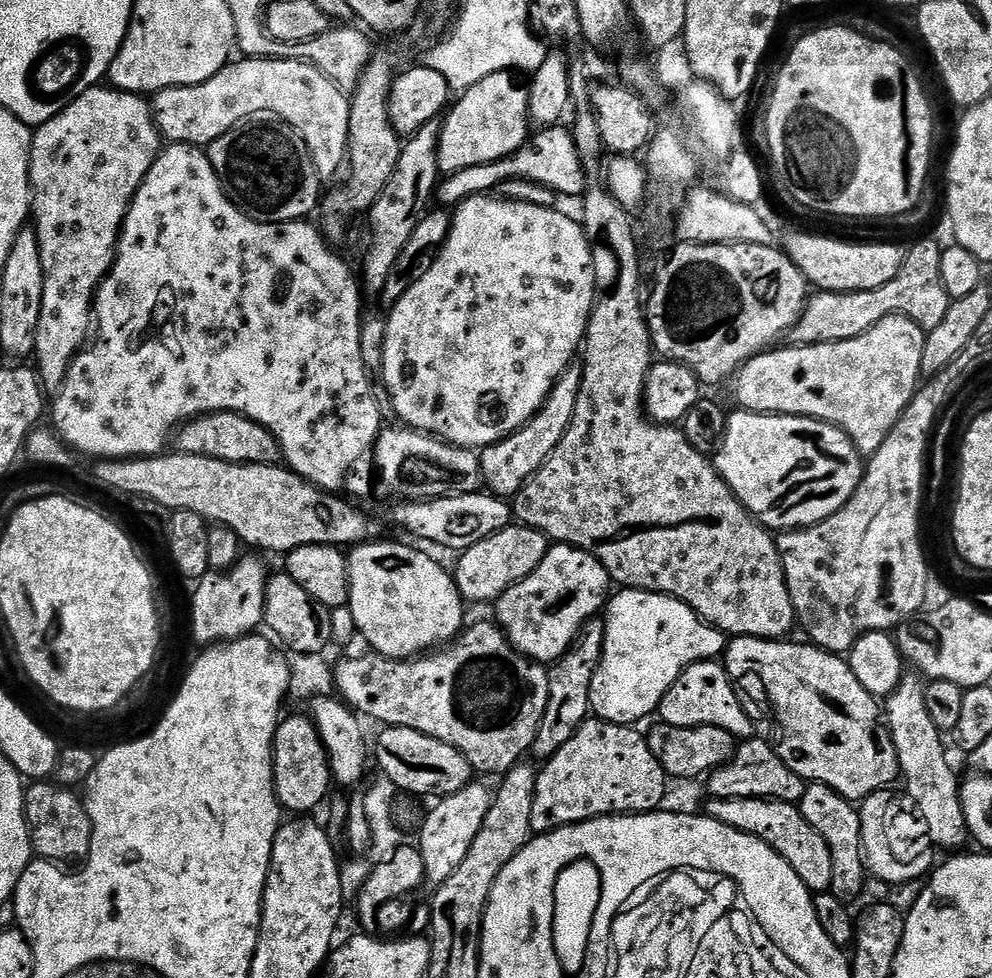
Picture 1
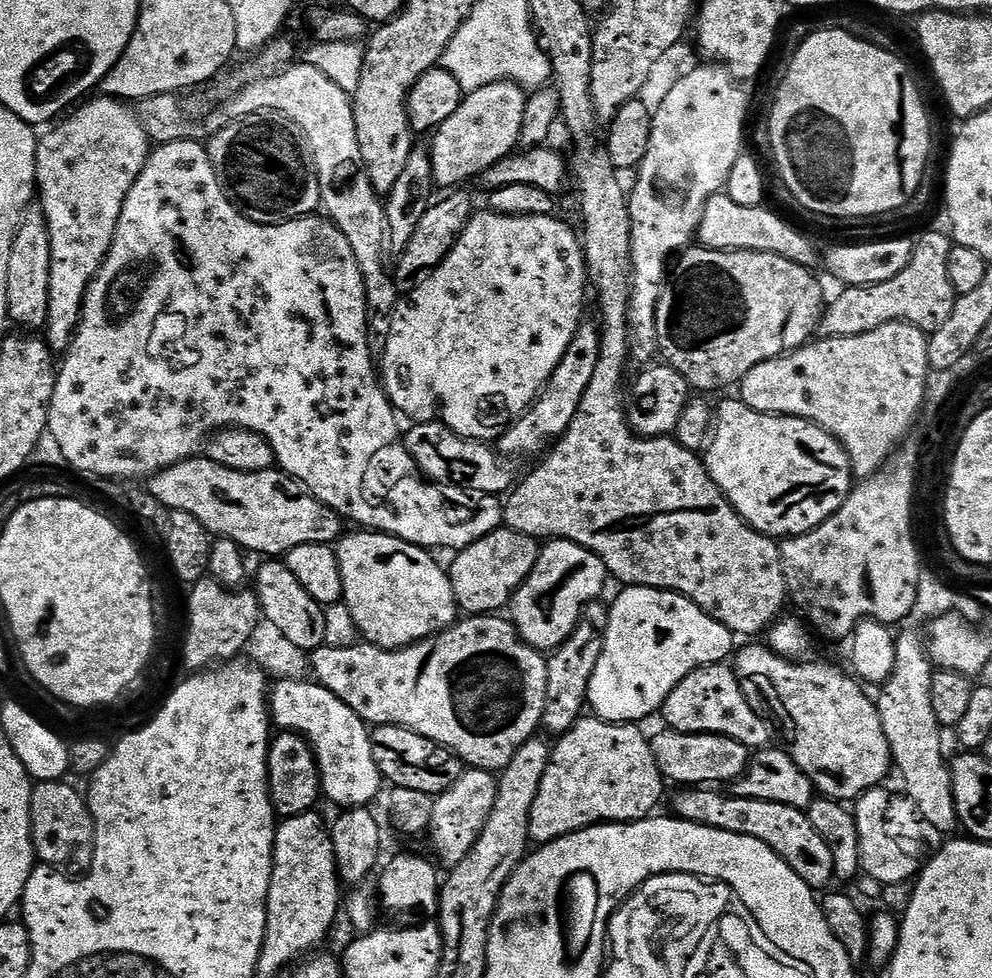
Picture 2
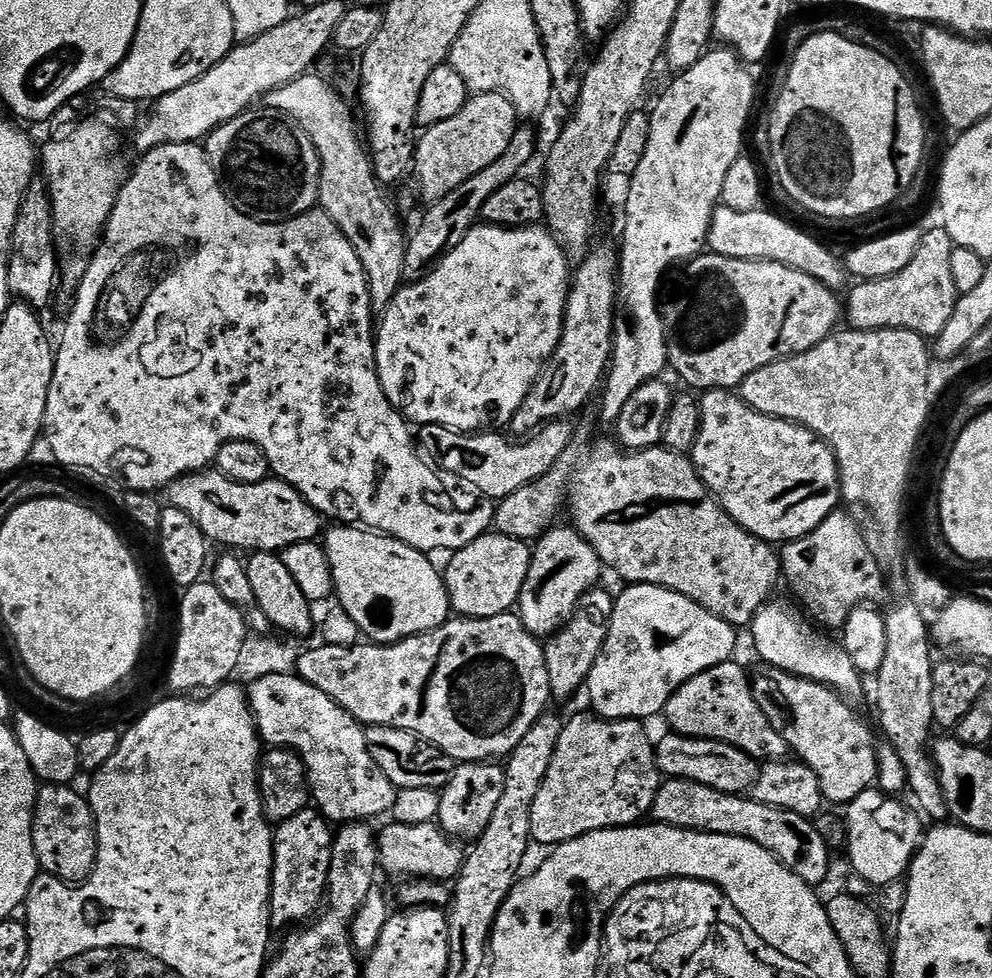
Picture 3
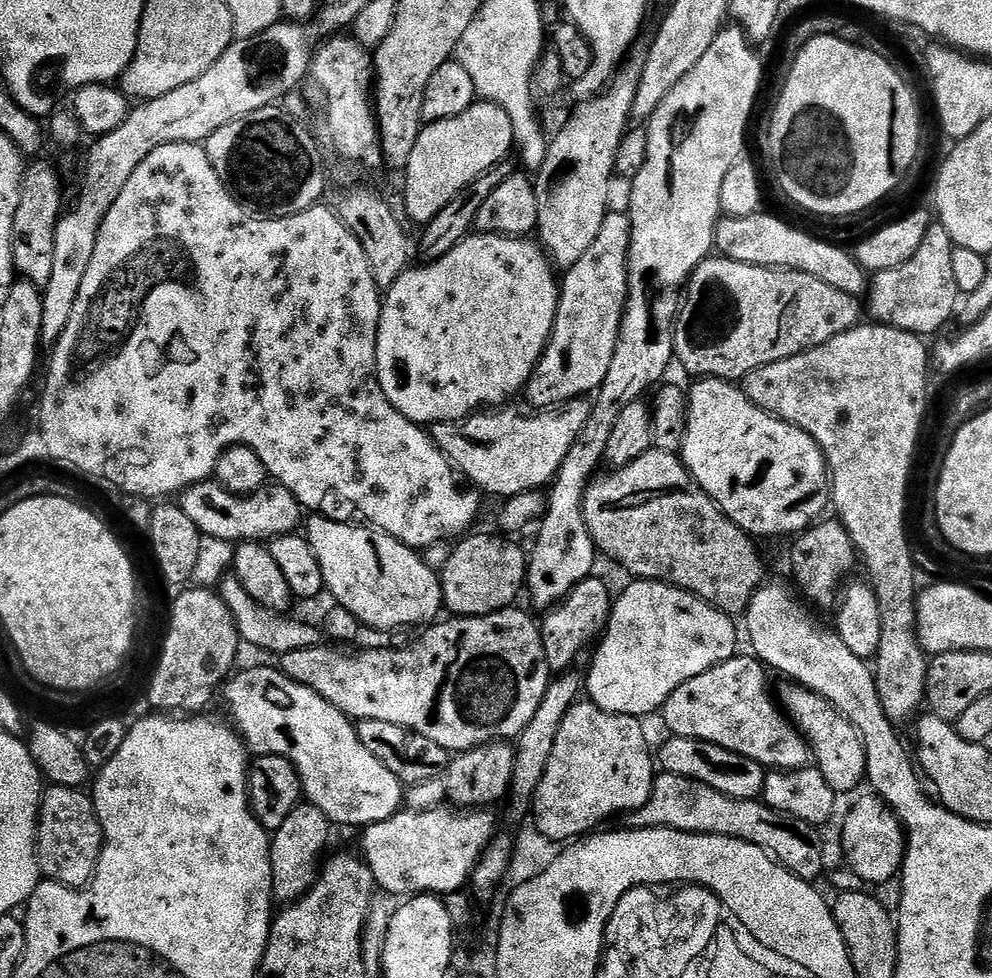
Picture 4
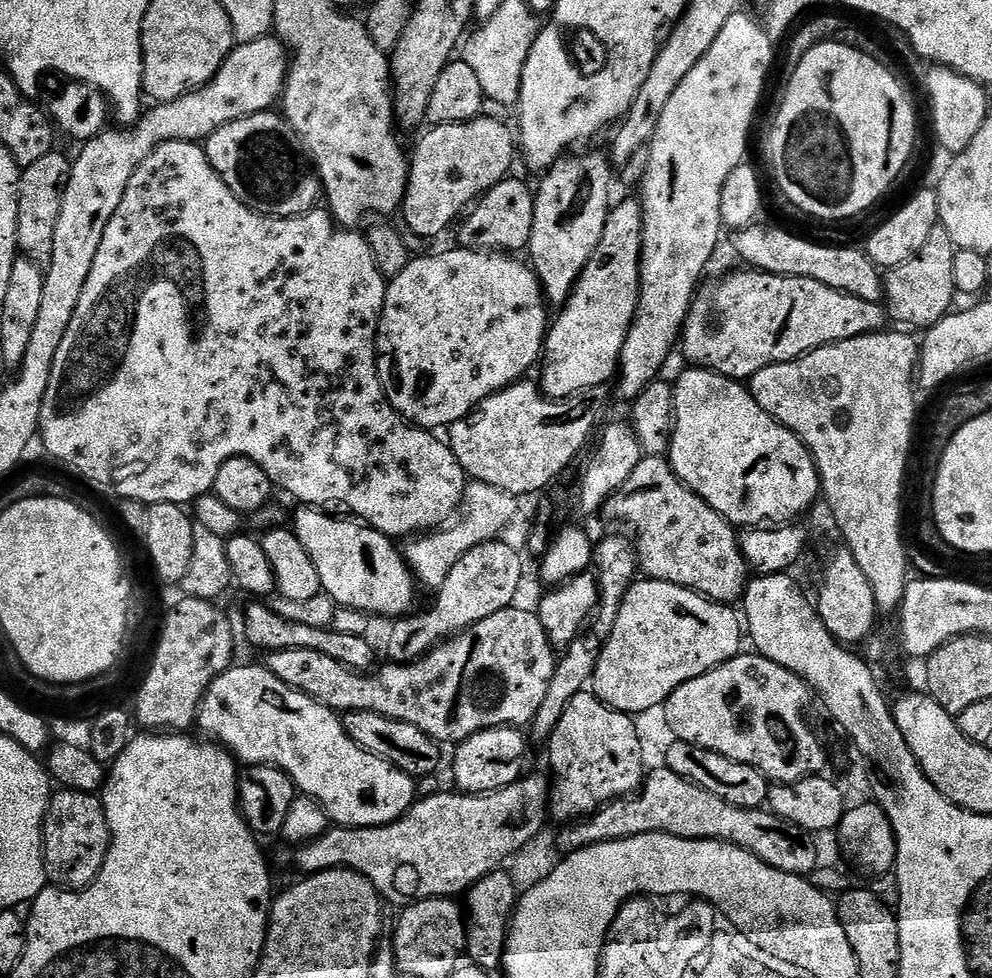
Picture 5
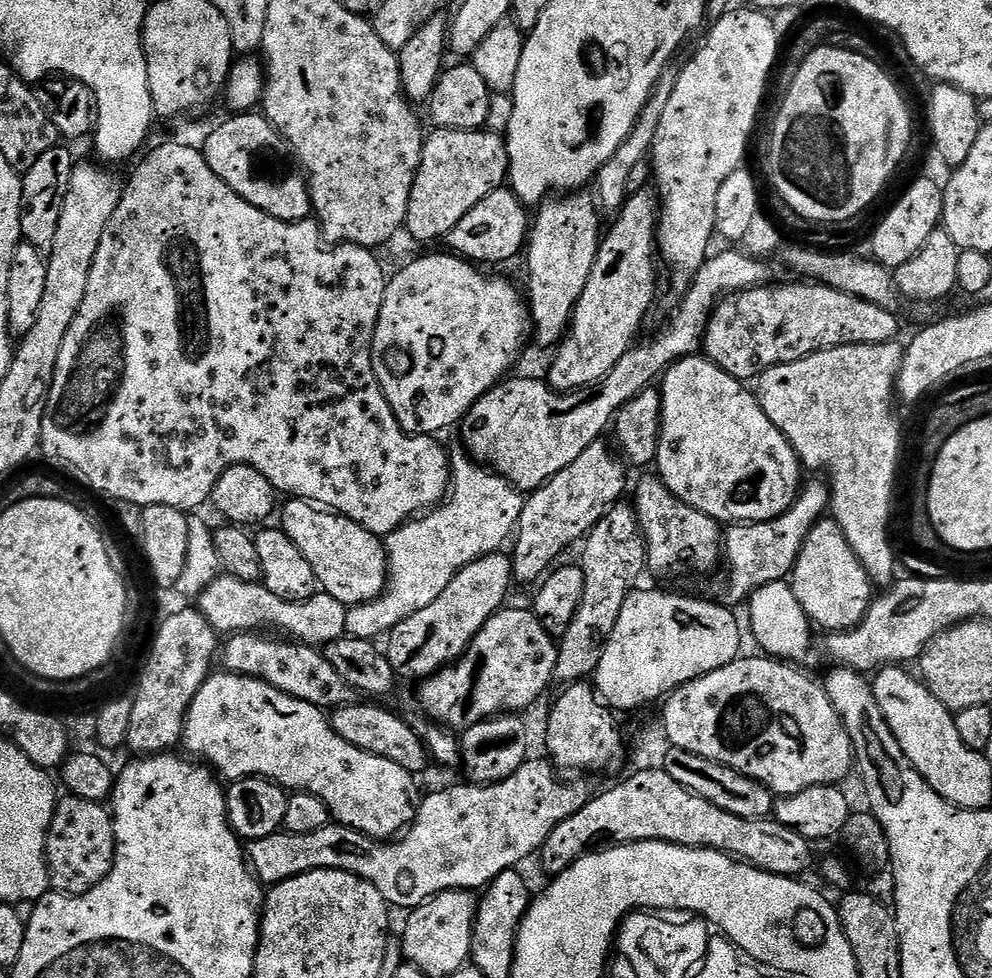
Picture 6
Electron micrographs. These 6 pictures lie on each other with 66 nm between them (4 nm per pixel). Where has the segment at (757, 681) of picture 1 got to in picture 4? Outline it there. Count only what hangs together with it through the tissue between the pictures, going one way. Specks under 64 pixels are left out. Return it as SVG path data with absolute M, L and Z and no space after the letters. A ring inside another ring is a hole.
M784 682L780 692L778 688L778 703L784 715L796 725L808 744L811 759L815 767L820 769L822 778L830 782L837 794L852 792L860 783L865 783L868 774L866 750L862 746L860 735L852 729L850 721L838 709L833 708L817 692L795 682Z

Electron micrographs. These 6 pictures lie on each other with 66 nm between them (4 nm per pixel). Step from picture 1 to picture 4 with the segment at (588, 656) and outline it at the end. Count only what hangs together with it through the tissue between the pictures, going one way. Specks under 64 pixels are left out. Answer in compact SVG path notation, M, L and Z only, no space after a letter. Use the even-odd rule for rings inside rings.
M593 574L578 582L578 586L574 586L574 590L565 600L543 613L544 620L542 616L539 625L542 634L542 650L546 650L546 666L549 673L563 674L573 671L577 667L576 659L588 647L589 651L608 627L614 592L611 592L607 582L599 580L598 576Z

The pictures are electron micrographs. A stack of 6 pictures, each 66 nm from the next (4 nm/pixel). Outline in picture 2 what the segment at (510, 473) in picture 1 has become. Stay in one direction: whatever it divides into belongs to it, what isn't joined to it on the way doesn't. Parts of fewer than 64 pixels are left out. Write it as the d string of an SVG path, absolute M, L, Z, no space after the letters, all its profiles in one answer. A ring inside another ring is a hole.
M581 323L580 329L574 334L574 340L566 349L566 354L562 354L562 362L558 370L550 374L550 378L540 389L534 403L521 416L515 417L506 431L501 434L498 441L501 453L509 452L512 456L537 455L536 457L539 457L545 449L563 436L570 422L574 422L574 414L578 414L578 402L582 402L582 394L586 394L586 386L590 386L594 366L598 366L600 329L595 323L588 323Z

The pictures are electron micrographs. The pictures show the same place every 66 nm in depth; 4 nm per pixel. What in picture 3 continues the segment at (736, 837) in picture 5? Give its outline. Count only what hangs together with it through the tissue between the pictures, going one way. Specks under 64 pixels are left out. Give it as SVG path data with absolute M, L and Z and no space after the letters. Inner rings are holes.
M668 778L660 785L650 816L655 823L669 824L671 828L746 838L781 860L795 876L802 878L802 882L813 886L819 886L832 868L833 853L809 817L766 806L744 794L729 796L693 780Z

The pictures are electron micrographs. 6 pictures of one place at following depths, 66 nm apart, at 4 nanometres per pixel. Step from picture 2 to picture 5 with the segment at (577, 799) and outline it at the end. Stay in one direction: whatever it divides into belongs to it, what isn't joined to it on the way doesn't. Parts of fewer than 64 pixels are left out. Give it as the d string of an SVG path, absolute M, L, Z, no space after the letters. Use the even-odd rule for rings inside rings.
M588 690L580 692L571 700L570 706L566 706L562 722L558 722L546 741L548 764L553 772L550 780L550 816L553 821L561 820L561 825L564 826L579 822L609 804L611 800L633 795L643 784L646 775L644 744L640 741L640 732L632 720L635 719L629 713L608 707Z

